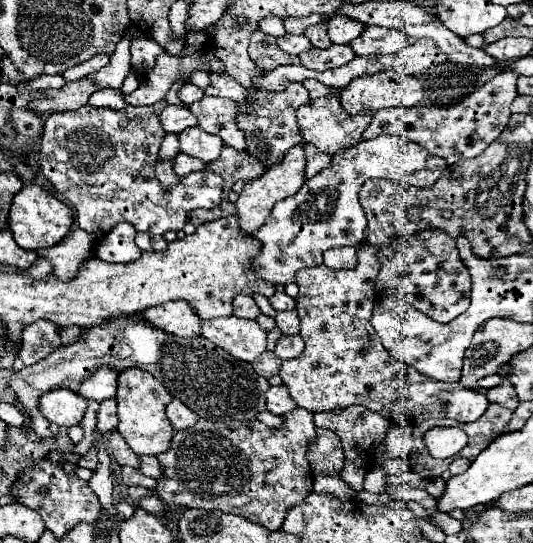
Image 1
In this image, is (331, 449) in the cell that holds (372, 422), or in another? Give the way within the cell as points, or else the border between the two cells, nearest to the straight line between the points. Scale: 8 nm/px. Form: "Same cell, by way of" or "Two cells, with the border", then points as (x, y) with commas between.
Two cells, with the border (317, 428), (333, 431), (333, 434), (336, 434), (340, 438), (345, 453), (345, 465), (343, 466), (342, 472), (339, 475)

